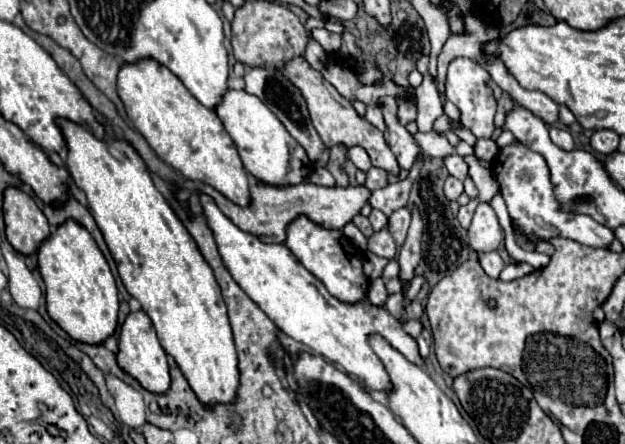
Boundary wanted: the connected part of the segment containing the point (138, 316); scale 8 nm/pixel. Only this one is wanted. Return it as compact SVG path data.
M144 310L130 312L124 320L124 324L120 326L116 360L118 360L118 366L122 370L126 370L132 378L136 378L146 390L156 392L156 394L162 394L164 390L168 390L168 386L170 386L168 358L166 358L166 352L156 338L156 330L154 330L154 326L152 326L152 322Z

